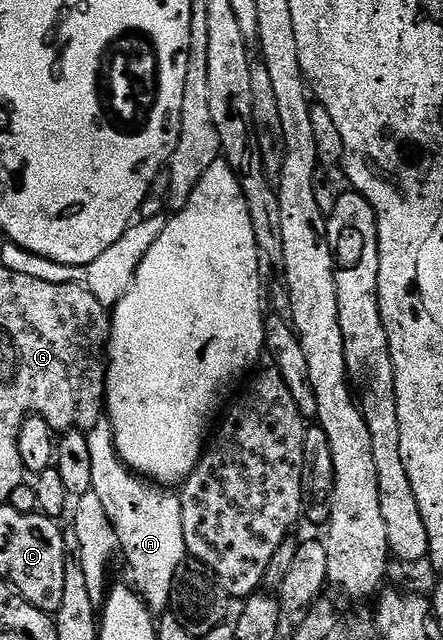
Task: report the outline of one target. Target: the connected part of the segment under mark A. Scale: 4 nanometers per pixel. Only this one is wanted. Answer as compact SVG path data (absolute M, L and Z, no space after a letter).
M102 416L87 435L92 491L101 498L110 517L122 558L125 558L132 572L131 583L152 613L165 613L172 601L174 576L188 558L185 530L182 528L183 499L177 493L141 478L124 465L116 451L112 424L107 417Z

